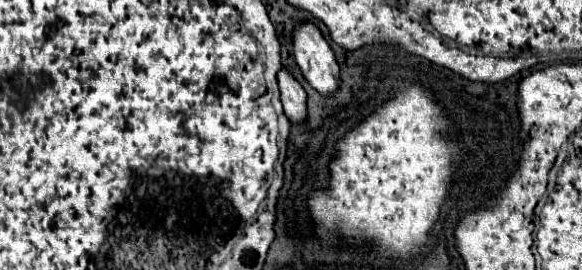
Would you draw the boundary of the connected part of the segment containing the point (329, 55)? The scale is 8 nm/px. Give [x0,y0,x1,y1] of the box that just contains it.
[294,23,340,97]

